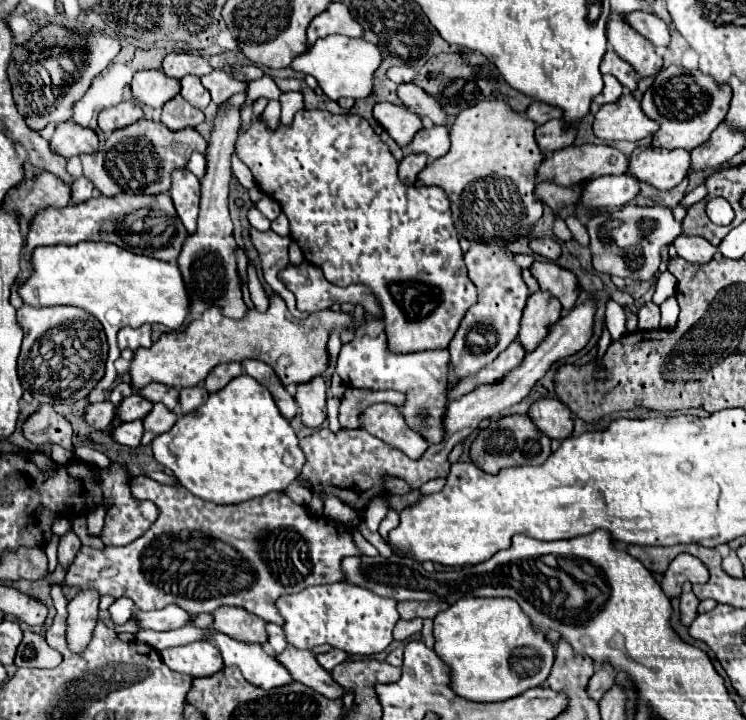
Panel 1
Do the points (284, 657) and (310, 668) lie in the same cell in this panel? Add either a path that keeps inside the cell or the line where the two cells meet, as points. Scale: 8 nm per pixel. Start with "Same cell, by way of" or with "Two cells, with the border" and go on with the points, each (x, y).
Same cell, by way of (297, 665)

